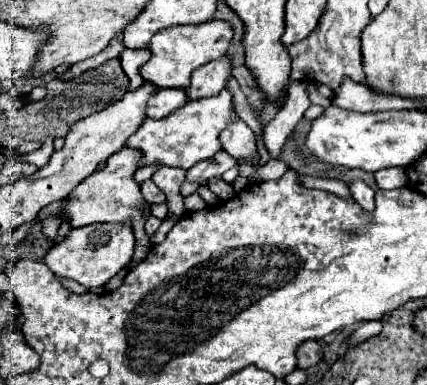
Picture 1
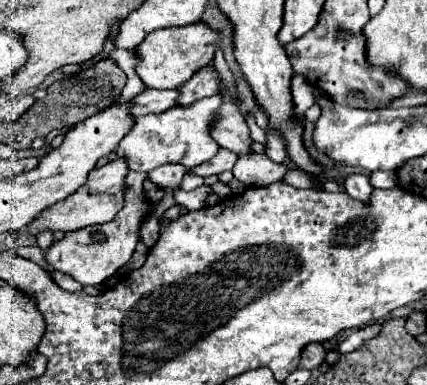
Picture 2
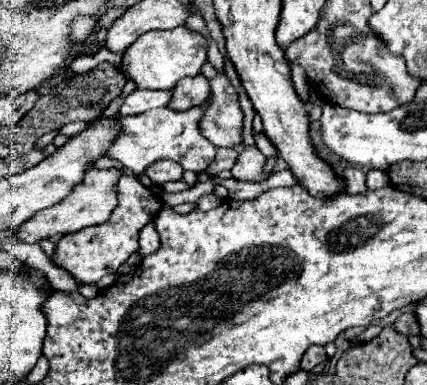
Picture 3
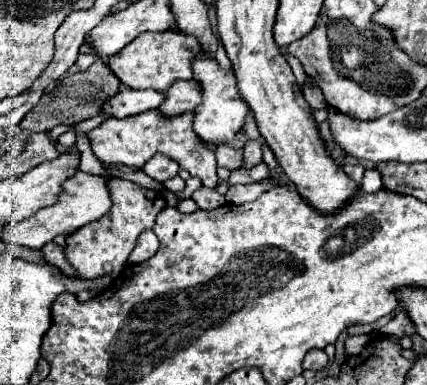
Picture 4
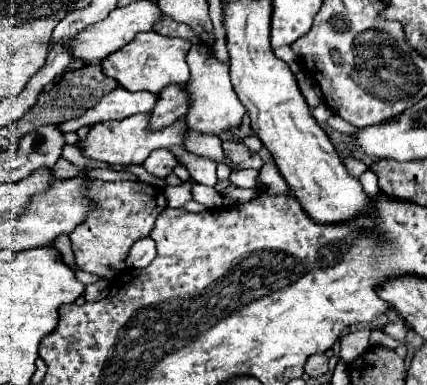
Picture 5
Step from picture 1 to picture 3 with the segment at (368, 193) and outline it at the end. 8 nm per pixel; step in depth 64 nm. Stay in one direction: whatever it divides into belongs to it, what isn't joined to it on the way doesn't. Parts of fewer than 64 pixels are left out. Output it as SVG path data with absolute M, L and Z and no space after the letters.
M346 168L344 170L344 186L348 194L362 194L366 192L366 174L358 168Z

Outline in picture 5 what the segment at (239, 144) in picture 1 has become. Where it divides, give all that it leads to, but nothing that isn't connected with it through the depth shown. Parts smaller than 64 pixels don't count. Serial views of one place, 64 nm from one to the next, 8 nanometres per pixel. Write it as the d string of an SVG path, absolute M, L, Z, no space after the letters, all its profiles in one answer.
M164 16L158 24L156 24L156 32L164 34L164 36L178 36L178 38L188 38L192 42L192 48L186 56L186 62L190 66L190 80L186 82L186 90L190 92L190 110L186 114L188 120L188 128L200 134L214 134L220 136L222 132L230 130L230 128L238 128L244 114L246 114L246 106L238 100L230 74L228 74L228 64L222 64L214 58L212 50L184 24L174 22L172 18Z

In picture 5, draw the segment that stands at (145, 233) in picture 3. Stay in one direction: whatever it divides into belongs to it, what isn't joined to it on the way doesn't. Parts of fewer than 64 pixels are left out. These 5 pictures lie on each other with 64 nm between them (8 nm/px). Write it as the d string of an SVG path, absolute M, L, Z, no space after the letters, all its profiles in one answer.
M150 236L140 238L132 248L126 258L126 264L130 268L146 268L156 256L156 242L152 242Z

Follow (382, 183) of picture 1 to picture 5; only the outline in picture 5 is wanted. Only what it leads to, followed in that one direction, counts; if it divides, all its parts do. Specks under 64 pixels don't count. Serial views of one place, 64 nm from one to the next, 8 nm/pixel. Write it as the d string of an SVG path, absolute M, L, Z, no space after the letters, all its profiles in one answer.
M366 170L366 172L360 176L360 182L362 182L362 186L364 186L364 190L366 190L368 196L376 196L376 194L380 192L380 188L378 188L378 178L376 178L370 170Z

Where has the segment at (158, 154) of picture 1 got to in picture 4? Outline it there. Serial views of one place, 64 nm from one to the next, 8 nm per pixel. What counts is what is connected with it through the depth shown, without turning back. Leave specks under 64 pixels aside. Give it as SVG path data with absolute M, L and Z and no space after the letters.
M152 110L128 118L110 118L104 124L100 124L96 130L88 132L88 138L92 144L92 152L96 154L98 160L120 162L140 170L152 156L164 154L176 160L180 168L188 170L192 176L202 178L204 186L214 188L218 184L214 150L210 150L210 146L204 140L200 140L200 136L196 136L192 128L192 120L194 120L194 112L186 112L180 116L164 116L160 110Z

